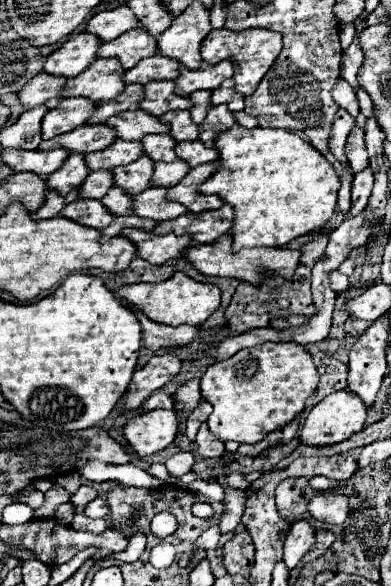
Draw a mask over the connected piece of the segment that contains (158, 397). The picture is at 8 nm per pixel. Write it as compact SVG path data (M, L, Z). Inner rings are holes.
M156 390L156 392L142 404L142 408L140 408L138 412L142 414L142 412L158 410L158 408L164 408L164 410L172 410L172 408L174 408L174 400L172 400L172 396L166 394L164 390Z

